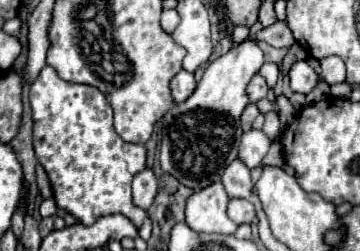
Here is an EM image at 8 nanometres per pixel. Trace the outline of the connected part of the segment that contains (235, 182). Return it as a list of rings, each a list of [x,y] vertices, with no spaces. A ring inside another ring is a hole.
[[[236,158],[222,174],[222,184],[230,198],[248,198],[256,204],[258,198],[252,194],[252,180],[250,180],[250,168],[244,166],[240,158]]]

